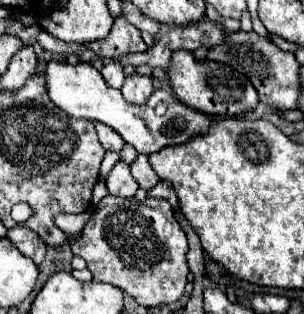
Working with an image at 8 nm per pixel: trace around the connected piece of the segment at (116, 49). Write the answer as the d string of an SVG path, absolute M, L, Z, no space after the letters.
M117 17L111 33L103 41L87 43L91 51L95 51L101 59L113 59L127 53L143 53L147 51L145 41L141 39L141 31L133 27L125 17Z

